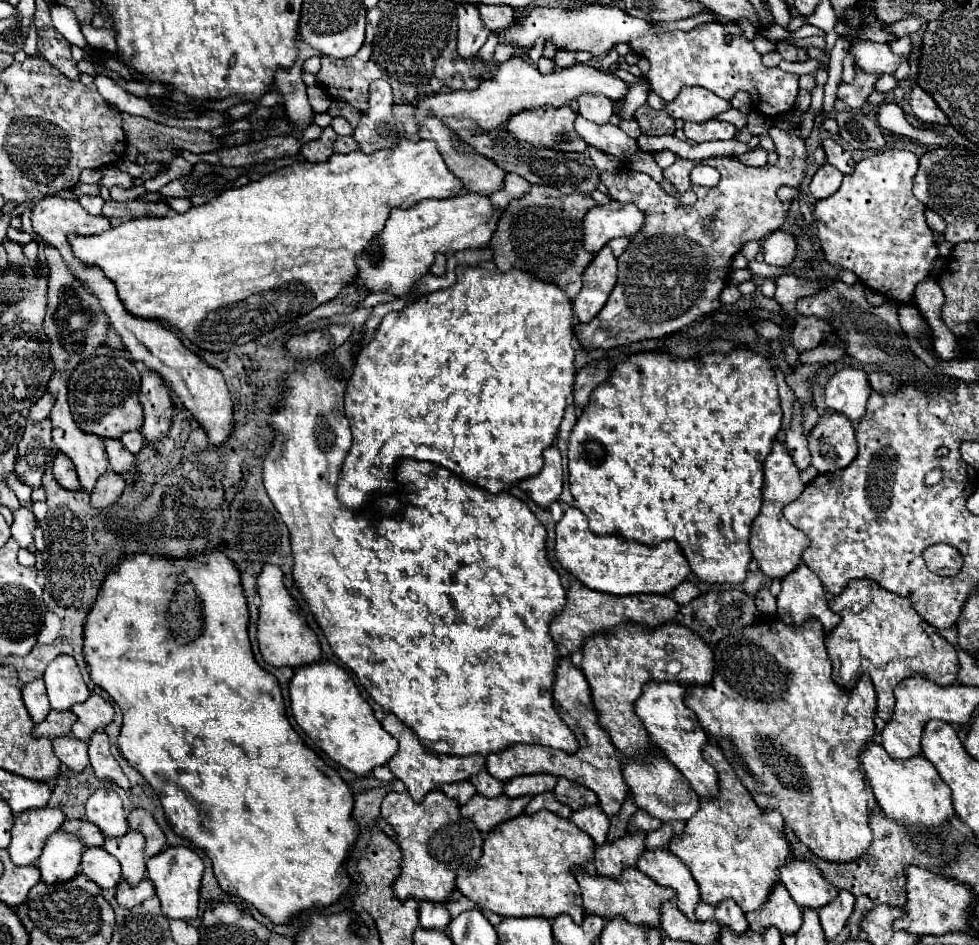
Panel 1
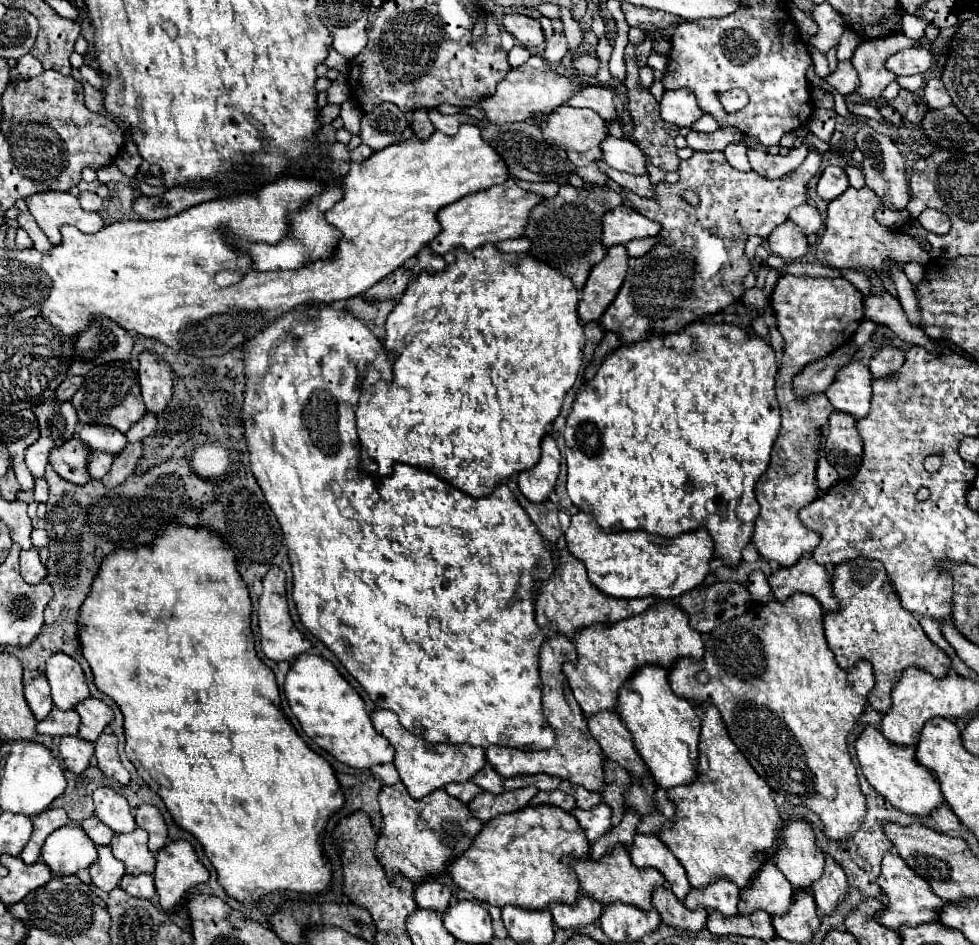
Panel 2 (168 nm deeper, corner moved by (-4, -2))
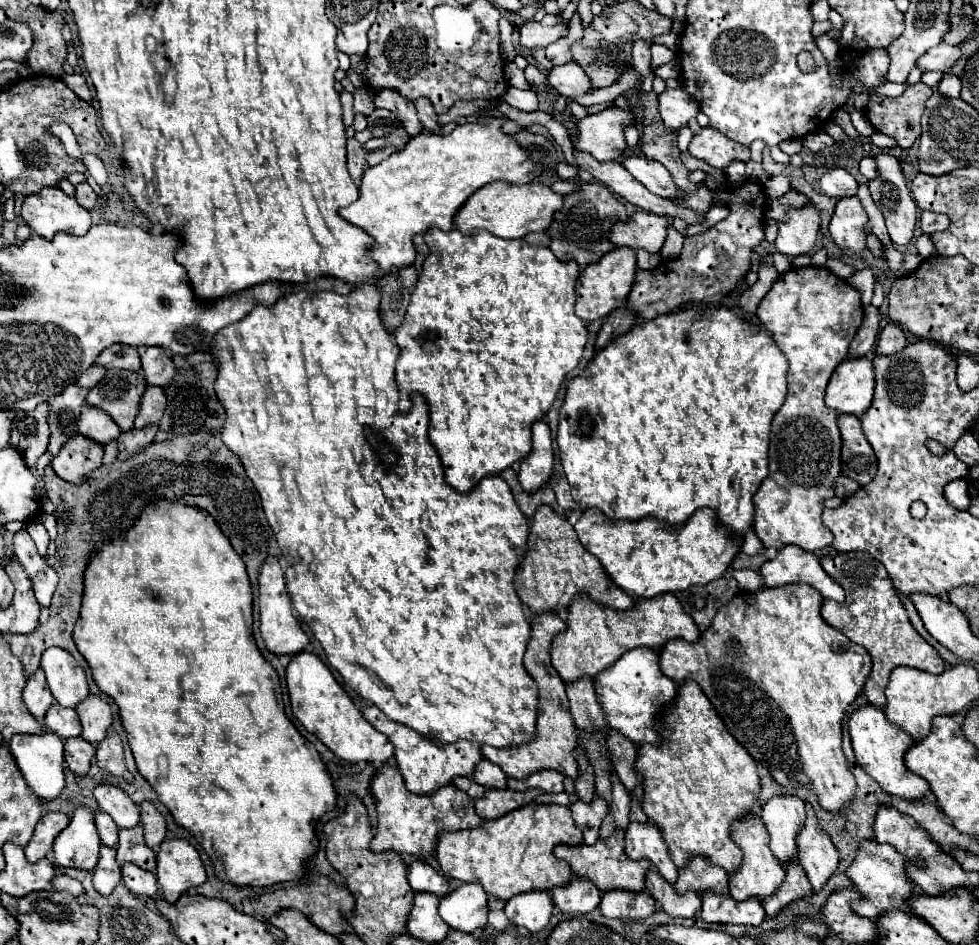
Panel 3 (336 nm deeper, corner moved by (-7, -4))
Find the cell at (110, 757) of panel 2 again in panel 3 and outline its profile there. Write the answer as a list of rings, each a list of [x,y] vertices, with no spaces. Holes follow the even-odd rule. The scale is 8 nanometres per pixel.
[[[117,734],[107,736],[103,742],[97,744],[97,754],[95,754],[97,766],[109,774],[121,776],[125,780],[131,780],[131,772],[125,766],[123,758],[123,742]]]

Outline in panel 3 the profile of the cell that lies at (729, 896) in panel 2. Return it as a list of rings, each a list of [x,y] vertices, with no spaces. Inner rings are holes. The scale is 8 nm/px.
[[[701,856],[693,858],[693,862],[685,866],[685,870],[679,870],[679,876],[673,888],[679,894],[687,890],[695,890],[695,892],[711,890],[715,894],[729,894],[725,870],[721,870],[719,866],[709,866],[709,862],[705,862]]]

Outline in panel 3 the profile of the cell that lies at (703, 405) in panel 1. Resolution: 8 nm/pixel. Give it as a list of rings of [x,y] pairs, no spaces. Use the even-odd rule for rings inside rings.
[[[689,306],[681,308],[671,314],[657,316],[649,322],[639,322],[629,328],[623,336],[615,338],[599,350],[589,364],[569,380],[565,400],[559,412],[559,458],[563,464],[563,470],[567,474],[567,480],[571,484],[573,500],[581,504],[581,508],[599,508],[607,518],[611,520],[641,520],[647,516],[661,518],[667,524],[679,526],[687,522],[687,518],[697,508],[711,508],[717,512],[719,520],[725,522],[733,532],[739,536],[745,536],[753,522],[753,496],[757,488],[761,486],[763,478],[769,474],[767,468],[767,448],[769,448],[769,428],[771,420],[775,416],[775,410],[781,408],[785,394],[787,394],[787,358],[781,354],[779,346],[769,338],[767,330],[759,324],[751,324],[741,320],[735,312],[723,306]]]

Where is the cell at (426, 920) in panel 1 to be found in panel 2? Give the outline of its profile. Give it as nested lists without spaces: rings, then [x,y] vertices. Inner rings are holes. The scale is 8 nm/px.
[[[428,880],[424,884],[418,884],[414,892],[414,900],[418,908],[434,910],[440,916],[446,912],[446,906],[450,906],[450,898],[452,898],[450,890],[442,886],[438,880]]]

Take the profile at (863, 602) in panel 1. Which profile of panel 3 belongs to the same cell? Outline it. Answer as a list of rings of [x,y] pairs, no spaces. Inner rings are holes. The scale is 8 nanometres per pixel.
[[[845,552],[845,554],[825,554],[819,558],[821,566],[825,566],[825,572],[845,590],[845,602],[829,602],[825,600],[821,606],[823,620],[843,632],[851,642],[865,646],[873,660],[873,668],[869,678],[865,680],[863,694],[873,706],[885,708],[885,686],[889,680],[889,674],[895,666],[911,666],[925,670],[929,674],[941,674],[945,670],[945,662],[937,654],[937,650],[927,644],[917,630],[911,626],[905,606],[901,604],[893,582],[889,580],[887,570],[879,560],[875,560],[871,554],[865,552]]]

